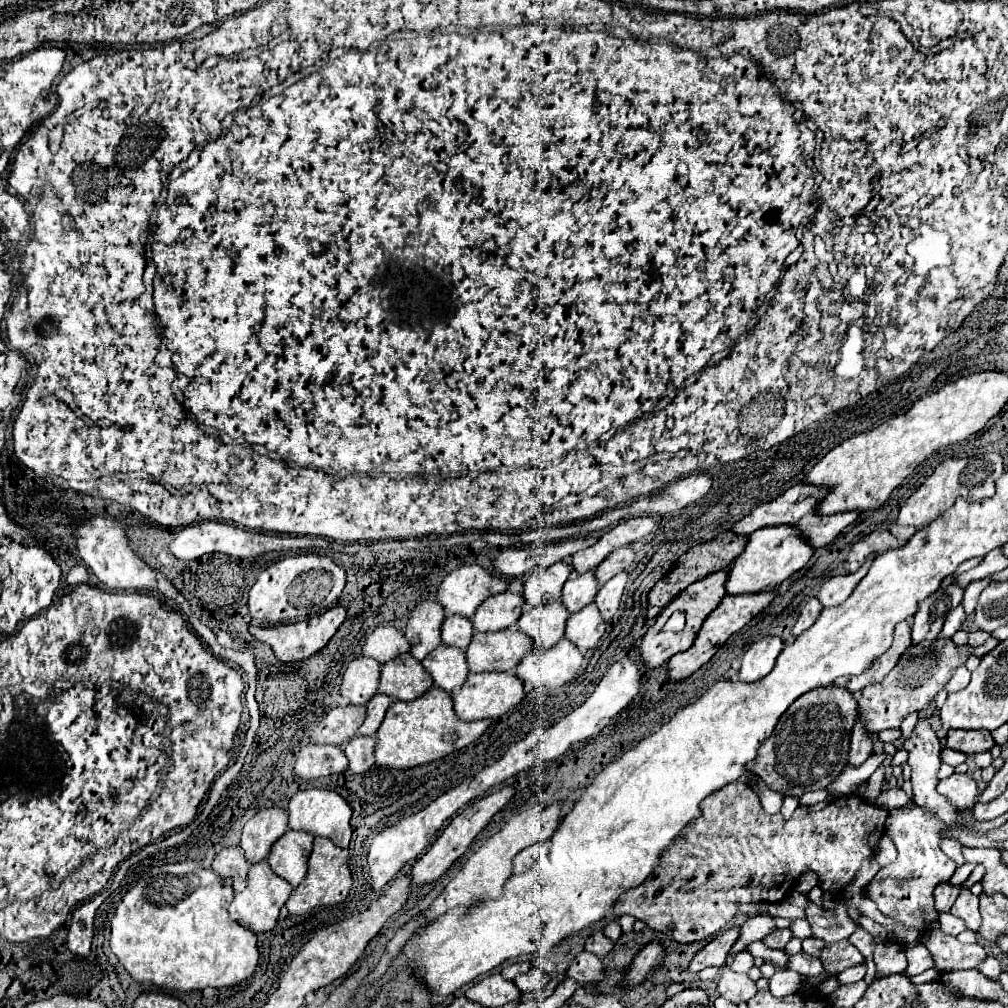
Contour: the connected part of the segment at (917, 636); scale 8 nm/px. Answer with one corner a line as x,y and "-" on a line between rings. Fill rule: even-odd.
952,584
940,596
940,590
934,592
930,598
920,602
918,614
912,620
912,644
920,644
924,640
936,640
946,620
946,614
962,602
962,590
958,584

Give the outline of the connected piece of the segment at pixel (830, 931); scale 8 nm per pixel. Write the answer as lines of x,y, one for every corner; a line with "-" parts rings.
808,902
806,918
814,930
814,936
824,942
846,940
856,932
856,928
860,928
860,924
846,914
846,904
838,904
834,910
822,910

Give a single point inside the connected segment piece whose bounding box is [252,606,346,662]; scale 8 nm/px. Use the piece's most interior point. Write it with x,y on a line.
291,642

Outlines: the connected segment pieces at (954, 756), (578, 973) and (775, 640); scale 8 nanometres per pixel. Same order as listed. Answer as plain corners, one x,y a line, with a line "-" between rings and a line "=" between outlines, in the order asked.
944,748
944,752
942,752
942,762
950,764
950,766
958,766
958,764
966,762
966,758
968,758
966,754
954,752
954,750
950,750
950,748
=
580,952
568,966
568,976
580,984
598,984
604,980
604,964
590,952
=
764,636
754,642
742,658
740,680
742,682
758,682
766,674
772,672
778,654
782,652
782,640
778,636

